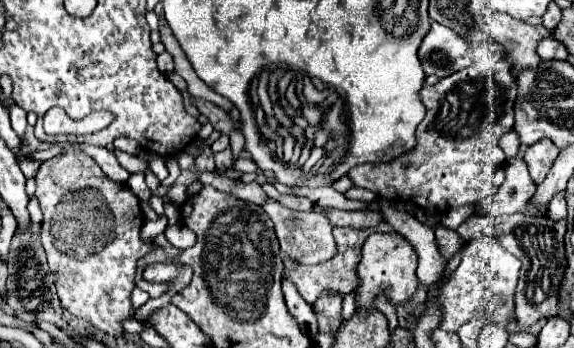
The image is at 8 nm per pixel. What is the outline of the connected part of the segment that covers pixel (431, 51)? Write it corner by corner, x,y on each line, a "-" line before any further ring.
431,21
431,31
423,39
419,59
427,75
453,75
455,71
471,65
469,41
465,37
459,37
449,27

